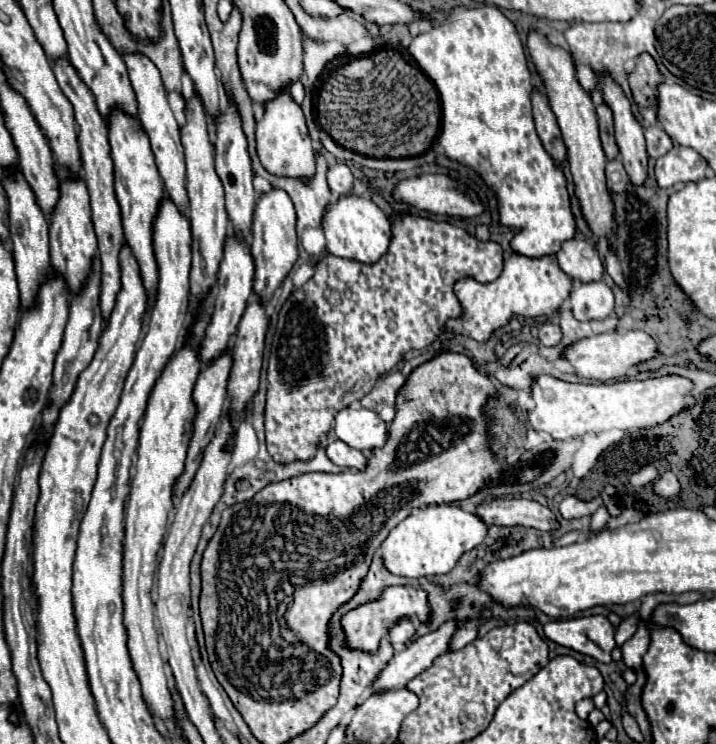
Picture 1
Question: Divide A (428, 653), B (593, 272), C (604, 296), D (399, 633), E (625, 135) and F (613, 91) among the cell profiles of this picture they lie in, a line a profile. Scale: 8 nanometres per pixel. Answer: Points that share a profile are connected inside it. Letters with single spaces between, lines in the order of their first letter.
A
B
C
D
E F

